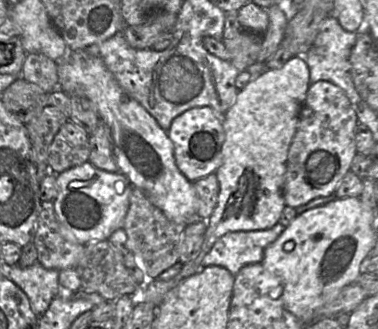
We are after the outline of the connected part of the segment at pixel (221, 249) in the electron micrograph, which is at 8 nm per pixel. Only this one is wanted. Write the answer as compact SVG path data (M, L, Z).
M281 223L270 229L228 232L219 237L202 260L202 267L216 265L235 276L246 265L261 263L267 246L284 231Z

